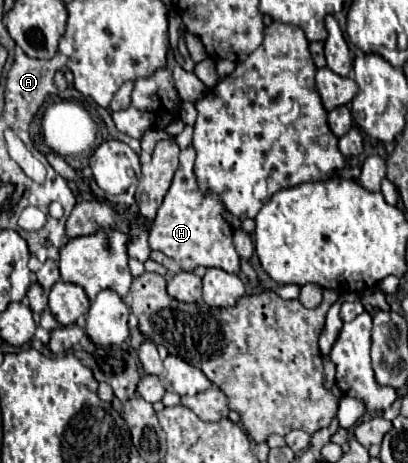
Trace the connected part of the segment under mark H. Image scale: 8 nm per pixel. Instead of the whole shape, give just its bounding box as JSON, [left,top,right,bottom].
[150,147,238,273]

